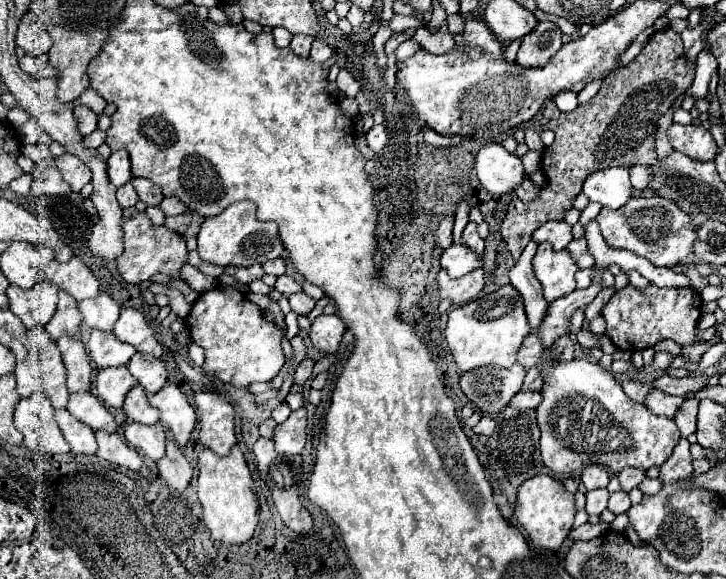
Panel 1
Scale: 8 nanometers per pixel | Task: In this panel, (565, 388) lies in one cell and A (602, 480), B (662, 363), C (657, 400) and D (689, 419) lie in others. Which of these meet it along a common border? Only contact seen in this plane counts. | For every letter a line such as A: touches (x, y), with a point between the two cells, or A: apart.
A: touches (601, 465)
B: apart
C: touches (657, 414)
D: touches (677, 428)

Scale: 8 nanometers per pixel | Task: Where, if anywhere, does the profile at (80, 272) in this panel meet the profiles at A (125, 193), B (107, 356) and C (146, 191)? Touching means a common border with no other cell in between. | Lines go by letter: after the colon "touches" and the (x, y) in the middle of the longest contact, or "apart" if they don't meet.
A: apart
B: apart
C: apart

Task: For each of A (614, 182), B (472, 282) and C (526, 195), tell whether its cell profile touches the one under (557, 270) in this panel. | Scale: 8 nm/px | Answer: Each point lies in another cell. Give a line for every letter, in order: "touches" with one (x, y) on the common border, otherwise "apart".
A: apart
B: apart
C: apart

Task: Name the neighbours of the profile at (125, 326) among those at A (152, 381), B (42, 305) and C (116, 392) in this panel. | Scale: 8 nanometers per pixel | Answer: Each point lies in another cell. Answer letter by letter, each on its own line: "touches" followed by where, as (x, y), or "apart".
A: touches (148, 354)
B: apart
C: apart

